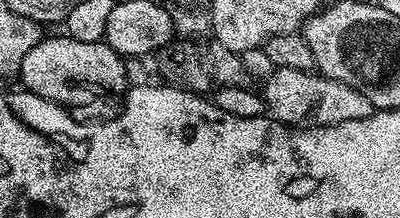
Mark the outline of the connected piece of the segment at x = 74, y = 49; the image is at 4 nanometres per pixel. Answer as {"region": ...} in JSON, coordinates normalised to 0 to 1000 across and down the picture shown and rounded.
{"region":[[[118,161],[53,271],[45,385],[65,422],[135,463],[140,482],[180,491],[198,463],[198,390],[218,390],[228,427],[305,431],[323,390],[318,298],[320,284],[260,183],[203,193],[170,161]]]}

